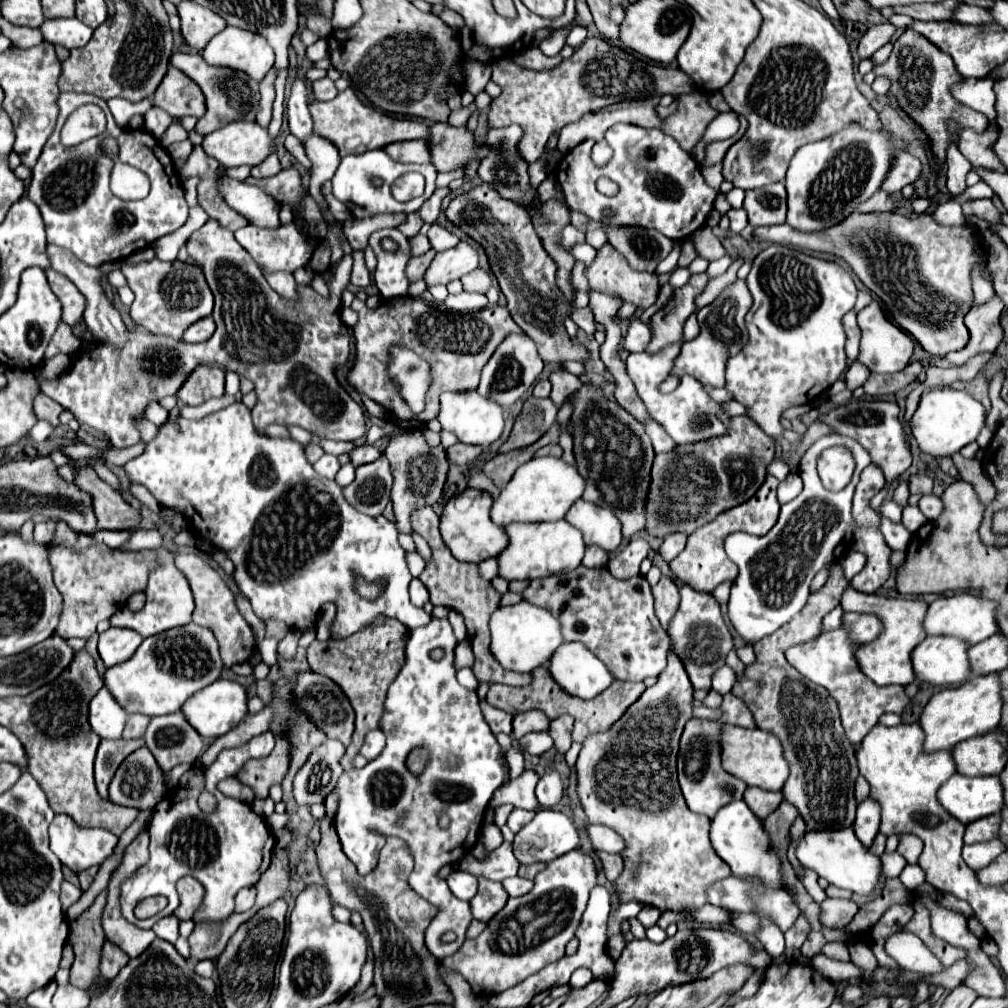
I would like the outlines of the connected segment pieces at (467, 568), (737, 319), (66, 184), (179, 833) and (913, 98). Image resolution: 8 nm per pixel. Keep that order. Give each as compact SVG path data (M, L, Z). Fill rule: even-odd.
M423 507L417 509L413 513L413 529L415 533L419 533L431 547L433 551L433 559L427 563L425 571L421 573L421 581L425 583L425 587L429 589L431 595L431 603L433 605L445 605L457 613L463 615L465 625L467 625L467 637L471 637L473 643L473 653L475 653L475 665L479 661L479 671L473 665L473 673L475 677L483 683L505 683L505 685L527 685L531 683L531 675L527 673L515 673L515 671L507 671L505 667L501 667L501 663L493 657L489 645L491 645L491 633L489 633L489 619L493 615L493 611L497 611L501 607L501 593L491 585L491 581L483 579L479 575L479 565L477 563L461 563L453 557L453 553L449 551L449 547L443 543L441 539L441 531L439 531L439 515L431 509L431 507Z
M737 279L733 283L733 287L725 289L711 305L703 307L697 313L701 333L693 341L687 341L681 347L681 353L675 359L675 367L673 367L671 375L679 375L679 377L693 375L703 385L725 387L727 359L737 355L737 351L741 351L749 343L749 333L745 327L745 315L749 313L751 305L753 305L753 299L751 299L751 293L749 293L745 281Z
M61 93L57 105L57 125L47 145L43 147L37 165L33 167L31 183L27 189L27 197L39 207L43 215L49 245L69 249L85 265L103 265L125 259L127 255L149 247L159 237L179 229L187 221L187 203L177 171L171 165L169 153L159 147L159 141L151 133L147 133L145 129L121 129L115 123L105 99L99 99L95 95ZM85 103L95 103L105 111L107 129L99 137L87 139L75 147L61 145L59 133L65 119ZM107 137L113 137L117 141L119 161L145 171L151 179L151 191L145 199L123 201L111 193L109 175L113 169L113 159L107 157L101 149L101 141Z
M261 733L247 741L245 745L223 749L213 765L205 771L205 789L215 795L217 809L213 813L203 813L197 805L199 789L197 787L177 787L171 793L181 793L181 799L177 795L165 797L153 811L153 821L149 821L147 830L150 837L149 861L139 867L125 883L123 883L123 901L121 901L121 913L127 921L135 923L141 929L151 929L153 923L157 923L161 917L173 913L177 909L177 889L175 883L191 875L205 887L205 899L201 909L197 911L197 917L193 921L221 921L233 911L233 897L239 889L251 887L259 881L263 871L271 863L271 853L275 847L273 833L267 829L265 819L259 817L251 805L241 803L237 799L227 799L219 789L217 783L235 777L243 765L249 759L263 759L269 757L275 747L275 735L273 733ZM151 895L165 895L169 899L167 907L159 911L155 917L149 919L137 919L133 915L133 907Z
M905 29L901 33L901 37L895 41L889 59L885 63L881 63L879 75L885 75L891 79L891 93L899 99L901 109L911 119L915 119L915 123L919 123L925 129L925 133L931 137L933 153L937 155L937 159L943 165L939 179L937 179L937 187L941 191L947 191L945 189L945 151L951 143L951 137L947 131L947 119L955 119L961 125L961 129L973 127L977 131L985 131L989 127L987 115L983 115L951 97L949 85L961 81L961 75L957 75L957 69L953 67L953 59L949 59L949 55L945 55L929 39L925 39L921 33L917 33L913 29Z

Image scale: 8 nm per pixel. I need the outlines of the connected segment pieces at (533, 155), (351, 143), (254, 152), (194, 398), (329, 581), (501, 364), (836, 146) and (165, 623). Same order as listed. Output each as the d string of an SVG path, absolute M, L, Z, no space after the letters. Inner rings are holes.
M589 37L585 39L575 53L569 59L563 59L557 67L545 69L545 71L531 71L531 69L519 69L511 59L499 59L493 61L493 77L491 77L499 87L501 95L493 99L491 111L489 111L489 127L505 127L511 123L517 123L525 131L525 139L521 141L521 155L529 159L529 163L537 161L545 149L545 143L549 141L551 135L559 133L565 125L577 123L585 113L595 113L607 105L621 103L625 99L649 99L655 95L675 95L675 93L691 93L693 81L679 69L679 67L669 67L669 65L659 65L645 61L639 55L633 55L621 47L615 47L607 43L603 37Z
M345 89L341 91L335 99L331 101L313 101L311 103L311 117L313 117L313 129L317 133L321 133L321 137L333 141L341 153L341 157L349 155L349 153L365 153L371 149L383 149L389 143L395 141L407 141L407 139L429 139L431 137L431 129L425 121L421 119L413 119L413 117L391 117L383 111L377 111L369 105L365 105L353 89Z
M233 121L205 135L201 147L225 167L255 167L277 151L275 137L257 121Z
M201 365L189 379L185 381L185 387L181 387L181 393L177 393L177 399L185 405L201 405L207 399L223 397L225 395L225 371L219 367Z
M179 417L179 428L173 429L169 425L169 421L161 427L159 435L147 443L143 455L131 459L129 463L125 463L125 473L127 477L133 481L133 483L139 483L139 485L145 485L151 495L165 507L175 507L179 505L181 511L185 513L187 521L189 521L193 531L197 531L203 539L213 539L213 543L223 549L229 559L233 561L235 565L235 581L239 585L239 591L251 601L253 605L253 611L257 613L257 617L261 617L263 621L267 619L281 619L289 625L289 629L311 629L315 627L315 619L317 619L317 613L321 609L323 603L327 601L333 601L337 603L337 613L331 626L330 637L334 639L347 638L358 631L363 631L365 627L369 627L377 617L389 617L389 619L397 619L401 621L405 627L409 629L417 629L417 627L425 627L429 621L431 621L431 615L425 613L423 609L415 607L411 601L409 601L409 593L407 593L407 587L409 587L409 581L413 579L411 573L409 573L409 567L407 567L407 557L405 557L405 549L399 545L399 529L397 529L397 523L395 521L389 521L385 519L383 515L379 517L369 517L369 515L363 515L359 513L353 505L347 503L347 499L343 497L343 487L339 487L337 483L331 483L331 481L325 481L321 479L313 465L307 461L305 457L305 449L301 443L297 443L295 439L273 439L273 437L265 437L261 433L257 433L253 429L251 423L239 423L239 419L223 419L223 417L205 417L201 421L187 421L187 419L181 419ZM353 575L363 575L365 579L369 581L375 581L379 577L383 579L389 579L389 585L385 589L385 595L381 595L381 601L363 601L355 589L353 589Z
M511 333L495 349L495 353L489 359L489 363L483 367L481 383L479 383L477 391L481 395L487 395L489 399L493 399L497 403L503 403L503 407L509 407L509 405L513 405L517 399L521 399L527 393L527 389L537 381L541 371L543 371L543 359L541 359L541 355L537 351L535 341L529 335Z
M851 123L831 137L817 143L807 143L793 155L787 169L787 223L801 233L815 233L835 227L881 189L899 151L909 151L909 143L885 125L871 131L859 123Z
M157 547L155 553L157 553L157 567L149 573L149 583L145 589L145 595L147 595L145 607L141 611L129 611L127 607L123 607L109 619L113 627L127 627L141 633L143 637L151 637L191 621L195 601L193 601L193 593L191 593L187 577L175 565L175 553L167 551L165 547Z

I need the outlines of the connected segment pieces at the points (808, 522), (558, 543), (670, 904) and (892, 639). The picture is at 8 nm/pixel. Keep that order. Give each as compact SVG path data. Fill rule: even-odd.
M825 435L815 441L801 457L799 475L805 483L797 499L781 505L781 515L777 525L763 537L753 537L749 533L733 533L725 539L725 551L733 563L739 567L739 575L731 587L729 597L729 619L737 633L747 641L771 635L785 623L789 623L807 605L809 587L817 571L827 563L839 559L851 545L855 533L855 519L851 515L851 501L855 487L859 483L861 471L871 463L869 451L861 447L851 437ZM833 445L845 445L855 453L855 477L843 491L827 491L817 475L817 457L823 449Z
M565 519L543 523L511 523L505 529L509 535L509 547L499 555L499 575L509 581L537 579L561 571L573 571L577 565L581 565L585 553L583 535Z
M669 651L669 663L659 675L659 681L645 689L645 693L607 731L589 735L577 759L577 793L589 823L603 823L611 827L627 843L625 851L621 853L625 869L613 887L619 891L621 901L635 899L639 903L653 905L659 911L679 911L689 905L703 905L707 901L705 889L709 883L729 877L729 867L721 863L721 857L711 847L709 817L691 813L687 809L677 783L675 763L679 737L685 723L691 719L691 701L693 687L683 669L683 663L677 659L677 655L673 655L673 651Z
M847 585L841 597L841 605L845 611L857 611L857 613L875 613L883 619L885 631L881 637L877 637L873 643L861 645L857 651L857 661L861 671L877 685L909 685L915 681L911 653L913 649L927 637L923 629L923 619L927 615L927 603L923 599L905 601L905 599L889 599L881 595L861 593L855 587Z

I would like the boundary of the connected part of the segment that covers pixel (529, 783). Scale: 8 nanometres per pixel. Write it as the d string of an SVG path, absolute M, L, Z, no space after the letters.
M523 771L521 777L511 779L509 783L504 782L495 790L489 807L495 809L502 804L511 804L515 808L534 811L538 805L535 795L537 779L539 775L535 771Z

